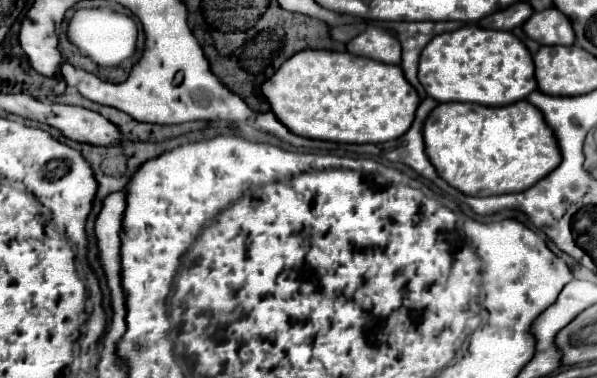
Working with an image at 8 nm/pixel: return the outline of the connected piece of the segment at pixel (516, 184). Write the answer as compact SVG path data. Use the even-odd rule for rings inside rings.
M530 102L510 106L438 104L422 126L424 150L438 176L466 196L496 196L524 192L560 164L554 132Z

